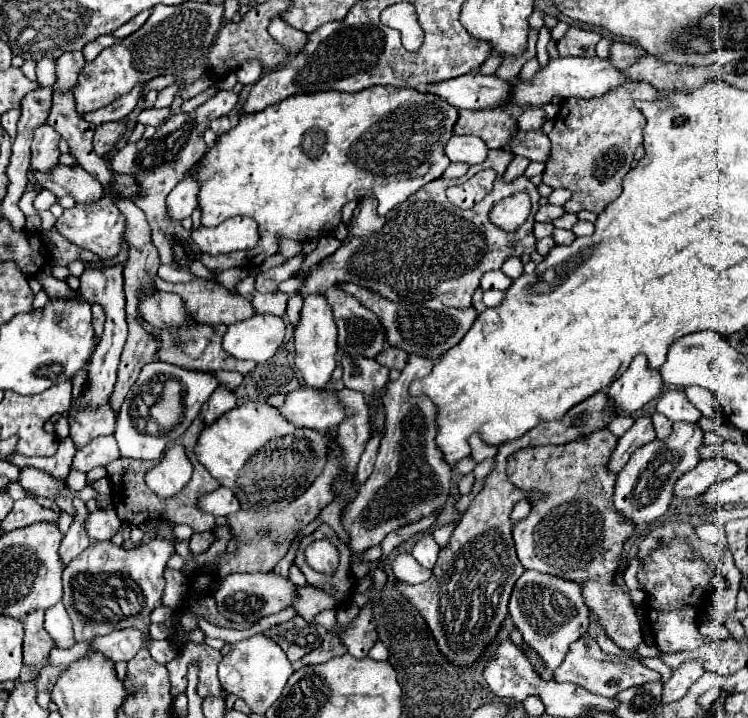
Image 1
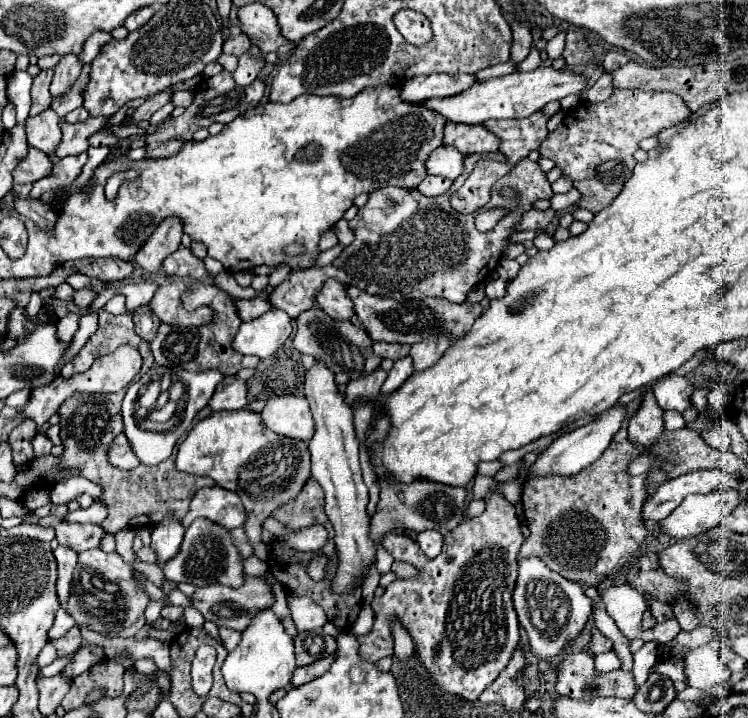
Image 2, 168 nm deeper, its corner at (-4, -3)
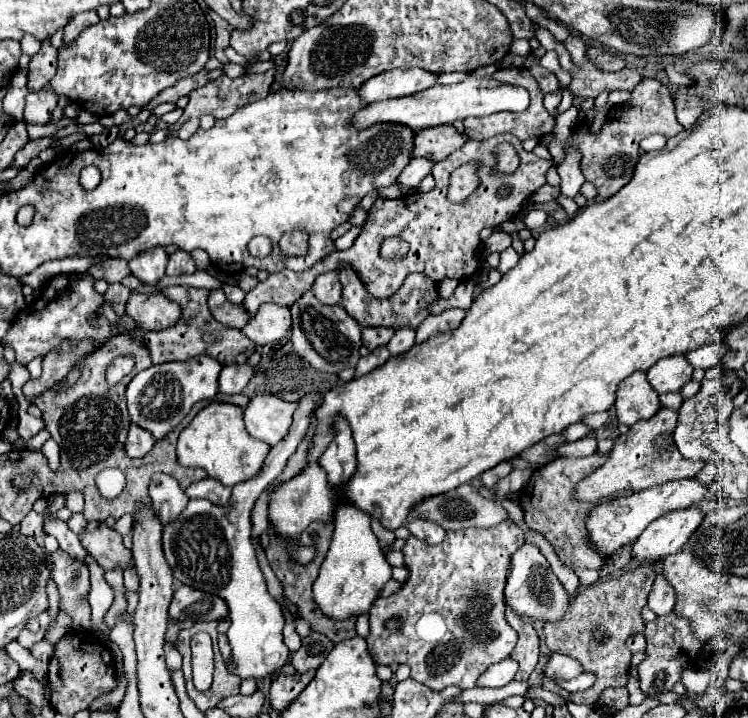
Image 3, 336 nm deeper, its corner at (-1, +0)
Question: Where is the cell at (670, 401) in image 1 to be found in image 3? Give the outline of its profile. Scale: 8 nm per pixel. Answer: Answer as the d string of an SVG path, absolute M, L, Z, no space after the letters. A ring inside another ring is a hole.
M675 355L657 361L657 365L647 371L647 381L657 393L675 393L691 381L691 373L693 367L687 363L685 355Z

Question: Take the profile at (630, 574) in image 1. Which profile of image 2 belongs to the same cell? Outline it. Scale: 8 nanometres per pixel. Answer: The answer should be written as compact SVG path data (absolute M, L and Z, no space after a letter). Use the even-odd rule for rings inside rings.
M653 598L652 602L650 602L650 612L652 612L652 616L654 616L656 622L664 622L664 620L668 620L668 618L674 618L670 604L658 602L658 600L654 600Z

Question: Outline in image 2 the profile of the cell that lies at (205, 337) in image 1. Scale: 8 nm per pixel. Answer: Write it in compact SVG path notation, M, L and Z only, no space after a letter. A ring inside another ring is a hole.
M192 282L188 292L182 296L182 304L196 304L196 306L208 306L214 312L214 320L206 326L198 328L176 328L162 324L158 328L158 336L152 340L150 348L154 354L156 364L166 366L166 368L182 368L182 370L194 370L194 372L204 372L204 370L222 370L226 376L238 374L242 368L256 368L258 358L256 356L242 356L236 350L232 350L232 340L240 328L240 318L236 316L236 306L232 304L232 298L218 286L214 284L202 284L202 282Z

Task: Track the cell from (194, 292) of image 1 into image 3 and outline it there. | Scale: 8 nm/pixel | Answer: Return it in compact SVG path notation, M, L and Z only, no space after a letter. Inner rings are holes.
M133 293L127 301L127 315L133 317L143 331L159 331L175 325L177 317L181 317L181 307L175 301L169 301L163 293Z

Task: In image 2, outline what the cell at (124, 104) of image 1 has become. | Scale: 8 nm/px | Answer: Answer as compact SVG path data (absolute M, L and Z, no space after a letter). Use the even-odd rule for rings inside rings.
M90 116L86 122L76 122L76 124L68 124L64 122L62 124L62 140L60 144L56 146L54 154L58 158L64 158L64 156L72 156L72 154L82 154L88 150L88 136L98 132L102 126L106 126L106 116Z

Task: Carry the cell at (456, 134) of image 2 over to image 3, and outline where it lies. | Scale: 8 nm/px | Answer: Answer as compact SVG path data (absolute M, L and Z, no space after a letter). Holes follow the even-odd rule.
M439 125L439 127L429 127L417 133L415 137L415 149L413 157L427 157L431 161L443 161L447 155L453 151L461 149L465 145L467 137L459 133L453 125Z

